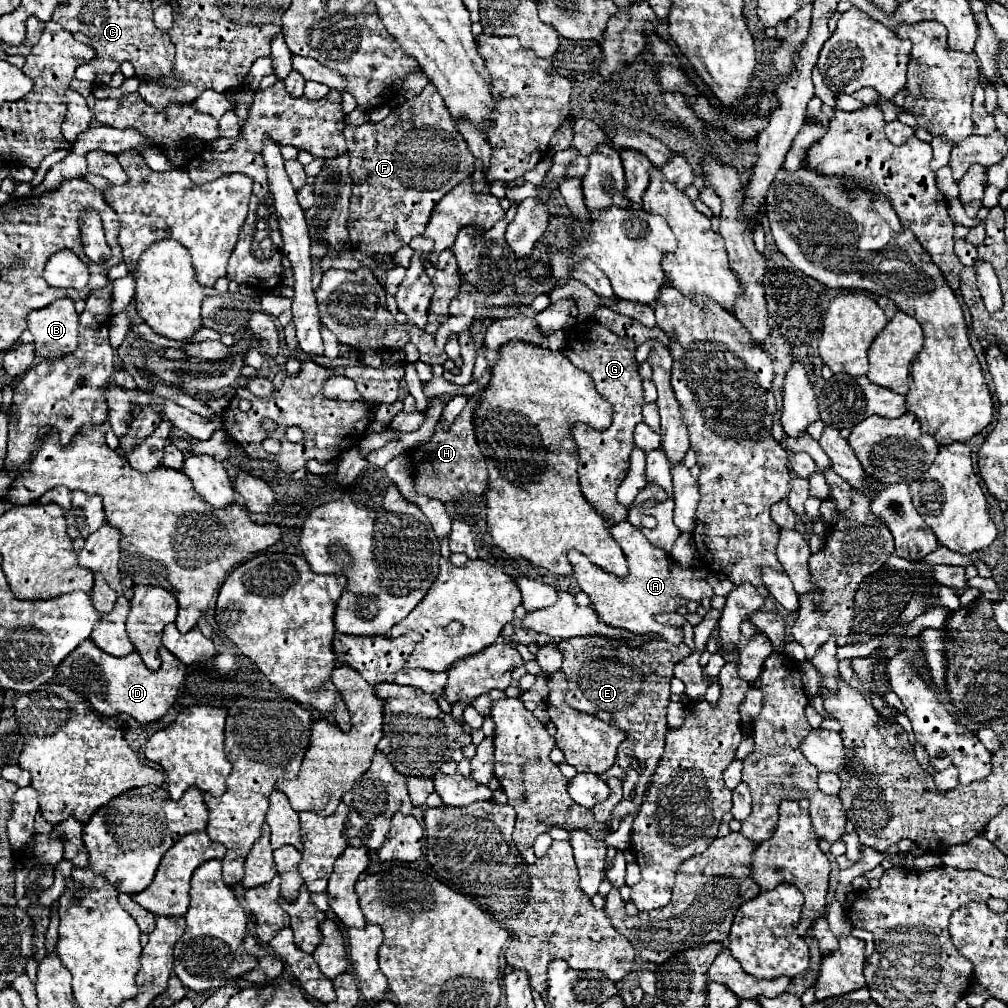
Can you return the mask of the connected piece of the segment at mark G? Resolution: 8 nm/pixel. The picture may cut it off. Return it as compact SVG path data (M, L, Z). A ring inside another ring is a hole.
M584 320L574 324L568 330L568 344L564 348L564 354L570 358L570 362L584 372L588 372L596 384L596 390L608 398L608 402L614 408L612 424L606 430L594 430L586 424L578 424L572 430L572 436L578 446L580 462L578 462L578 476L580 486L586 496L586 500L598 508L600 514L604 514L610 522L622 522L628 512L622 504L616 500L616 490L620 482L624 480L624 472L628 470L630 452L634 446L632 432L634 426L642 420L642 378L638 374L638 362L634 358L636 344L628 338L620 338L602 324L594 320Z

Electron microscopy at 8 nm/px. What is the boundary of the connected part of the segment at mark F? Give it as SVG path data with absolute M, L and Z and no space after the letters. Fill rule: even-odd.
M428 84L418 96L394 108L382 122L366 122L362 126L348 124L344 134L350 152L350 178L354 178L348 232L352 246L368 256L394 254L414 236L420 236L434 204L474 172L476 158L470 154L466 140L458 132L434 84Z

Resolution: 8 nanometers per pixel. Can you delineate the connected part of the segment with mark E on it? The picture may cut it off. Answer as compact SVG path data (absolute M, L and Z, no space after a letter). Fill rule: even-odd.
M608 636L566 638L558 642L558 650L564 656L562 670L568 681L568 704L574 710L590 712L626 732L626 740L618 746L616 754L616 764L626 772L622 778L624 796L604 822L608 830L612 820L624 820L628 814L636 814L644 802L650 776L664 754L664 736L668 730L666 706L670 702L670 680L674 676L672 668L692 654L692 650L686 644L674 646L666 640L650 640L634 648L626 646L624 638L610 638L610 650L602 650L600 638Z

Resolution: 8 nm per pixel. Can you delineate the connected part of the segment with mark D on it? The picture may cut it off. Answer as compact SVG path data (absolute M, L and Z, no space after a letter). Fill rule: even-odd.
M88 638L62 660L58 672L64 674L68 680L74 680L74 686L82 690L82 696L92 704L92 708L98 714L102 716L130 714L138 722L152 722L162 718L174 704L186 672L186 666L164 646L159 648L159 654L160 670L152 672L144 666L138 652L132 652L124 658L116 658L106 654L92 642L92 638Z

